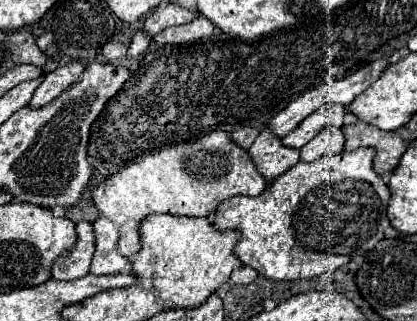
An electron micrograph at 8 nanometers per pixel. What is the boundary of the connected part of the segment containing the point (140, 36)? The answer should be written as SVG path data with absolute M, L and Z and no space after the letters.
M142 29L136 31L136 35L132 39L132 45L128 47L128 57L140 57L146 51L148 43L150 43L150 37Z

